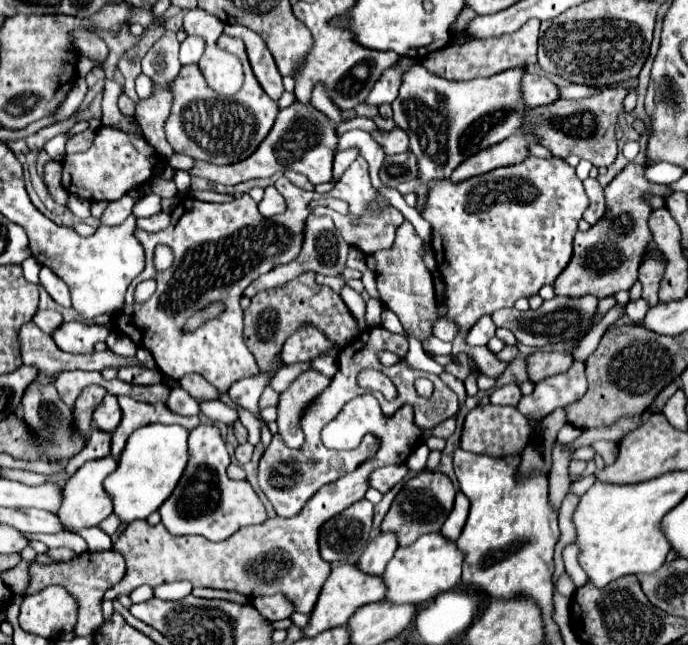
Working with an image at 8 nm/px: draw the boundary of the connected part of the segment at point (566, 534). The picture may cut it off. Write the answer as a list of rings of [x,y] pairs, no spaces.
[[[568,493],[559,510],[558,523],[561,536],[554,551],[554,575],[556,575],[556,577],[554,577],[554,581],[556,581],[556,579],[558,579],[558,577],[560,577],[565,570],[562,559],[562,550],[566,545],[574,542],[576,539],[576,530],[574,524],[572,523],[572,513],[574,512],[578,501],[578,496],[573,493]]]

